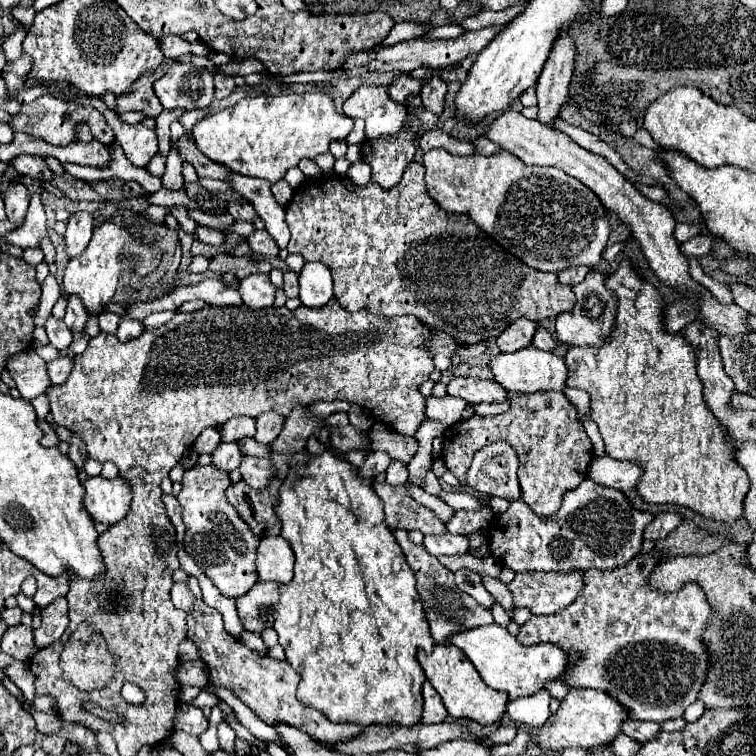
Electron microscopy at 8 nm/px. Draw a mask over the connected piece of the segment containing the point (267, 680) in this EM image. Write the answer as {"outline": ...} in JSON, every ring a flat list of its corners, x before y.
{"outline":[[182,584,172,586,172,602,176,608,186,610,186,626,188,632,186,636,196,644,202,662,208,666,210,672,210,682,234,692,262,722,276,726,276,724,288,724,294,726,308,736,324,742,338,742,338,740,348,740,356,734,360,734,364,728,358,728,356,724,330,724,326,716,316,712,314,708,306,708,298,698,296,698,296,686,298,686,298,674,290,668,286,662,272,660,270,656,258,656,254,650,244,646,238,638,230,636,224,630,222,614,214,612,208,604,204,604,202,598,196,598,190,588]]}

